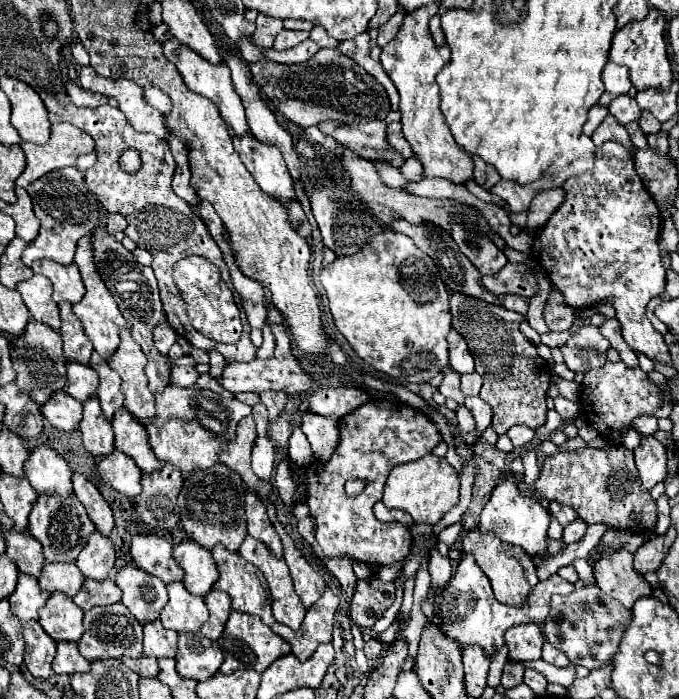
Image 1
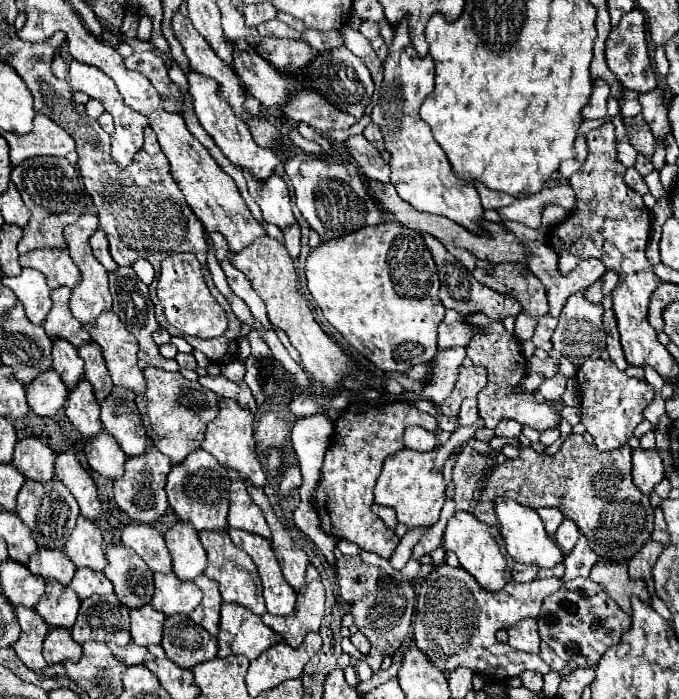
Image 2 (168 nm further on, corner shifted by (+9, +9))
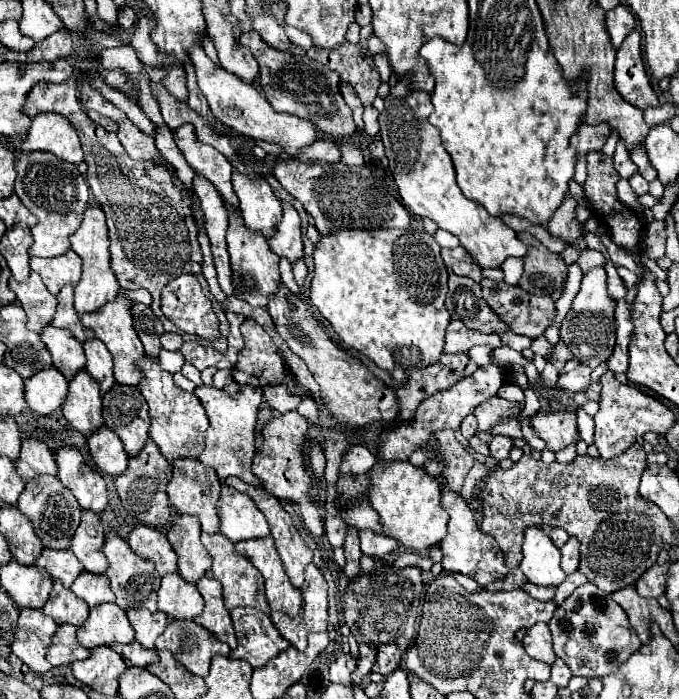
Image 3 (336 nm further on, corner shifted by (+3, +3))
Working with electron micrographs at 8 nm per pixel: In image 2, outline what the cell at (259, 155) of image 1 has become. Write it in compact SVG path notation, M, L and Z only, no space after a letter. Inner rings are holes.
M244 171L244 177L252 199L260 205L262 215L268 223L284 229L286 225L292 225L296 221L290 209L290 191L280 175L272 173L268 179L258 181L248 171Z

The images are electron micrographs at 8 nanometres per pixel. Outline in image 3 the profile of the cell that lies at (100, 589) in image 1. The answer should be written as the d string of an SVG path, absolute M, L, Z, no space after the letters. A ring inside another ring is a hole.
M82 571L70 589L80 599L84 599L90 607L96 607L100 603L112 603L116 599L112 589L110 589L108 577L106 575L94 575L88 571Z

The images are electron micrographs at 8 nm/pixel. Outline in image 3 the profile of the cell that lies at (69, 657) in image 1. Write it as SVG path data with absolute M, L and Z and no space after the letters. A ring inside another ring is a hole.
M60 625L58 631L52 635L52 643L48 647L48 661L58 667L64 663L74 663L78 659L88 659L90 649L82 647L76 639L76 627L74 625Z

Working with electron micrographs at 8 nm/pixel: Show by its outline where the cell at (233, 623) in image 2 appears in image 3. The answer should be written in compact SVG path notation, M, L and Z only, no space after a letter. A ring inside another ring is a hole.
M236 607L230 613L238 637L238 647L230 653L232 659L246 659L252 667L262 667L290 647L266 613L252 607Z

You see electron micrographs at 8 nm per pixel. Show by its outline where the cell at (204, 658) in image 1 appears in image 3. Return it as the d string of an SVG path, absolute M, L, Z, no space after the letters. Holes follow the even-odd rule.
M174 619L168 623L166 631L156 639L154 647L168 649L182 661L182 665L200 677L206 677L210 659L214 655L228 655L230 647L220 641L214 633L208 629L196 625L190 619Z

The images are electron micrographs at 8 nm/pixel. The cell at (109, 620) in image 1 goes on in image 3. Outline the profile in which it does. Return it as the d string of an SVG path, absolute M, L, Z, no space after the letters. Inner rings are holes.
M102 603L90 609L88 619L78 629L78 641L86 649L112 643L130 643L134 641L134 629L124 609L116 603Z

